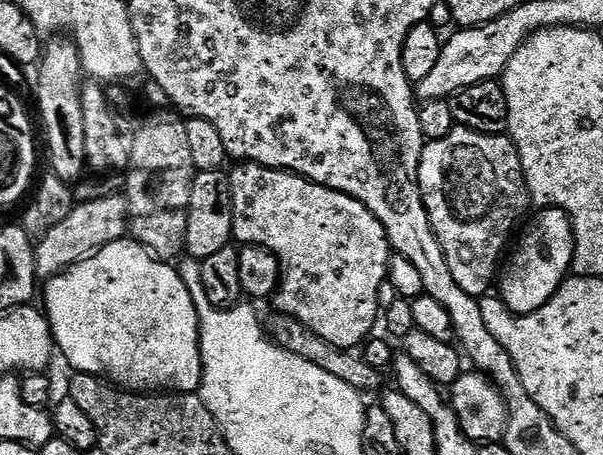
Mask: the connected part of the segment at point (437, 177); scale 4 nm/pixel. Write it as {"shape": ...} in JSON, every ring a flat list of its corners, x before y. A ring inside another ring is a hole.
{"shape":[[457,128,442,140,428,142,420,161,420,195,424,198,428,222,436,234,458,288,462,288,462,292,471,298,479,299,480,294,486,293,491,286,493,289,501,265,500,253,503,252,516,221,530,207,522,160,512,139,504,134,479,134,473,130]]}

